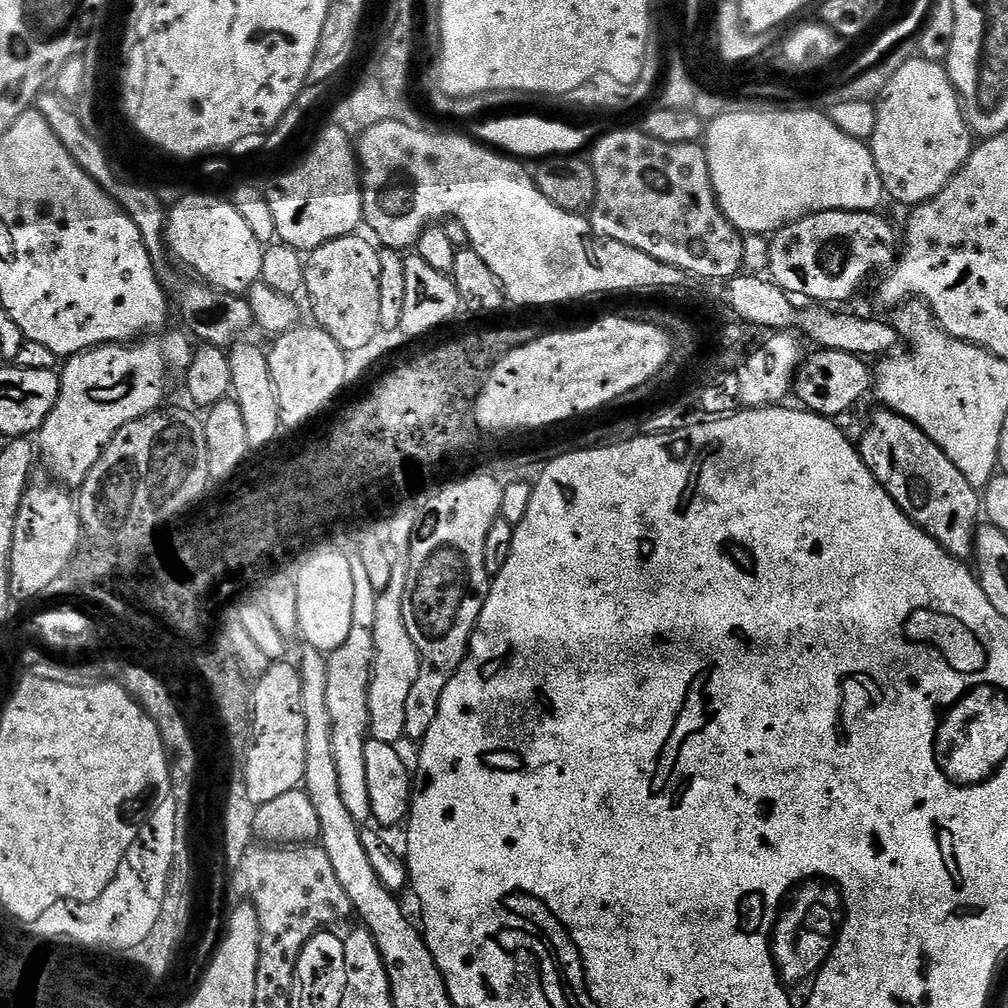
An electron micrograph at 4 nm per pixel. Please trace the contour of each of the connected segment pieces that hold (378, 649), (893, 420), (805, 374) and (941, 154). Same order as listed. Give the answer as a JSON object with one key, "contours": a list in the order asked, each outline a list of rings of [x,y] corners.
{"contours":[[[[398,560],[393,565],[390,583],[384,592],[377,595],[375,604],[375,654],[372,659],[367,706],[371,739],[397,745],[405,737],[406,701],[420,673],[420,654],[405,624],[404,598],[408,581],[407,563]]],[[[879,410],[872,416],[864,437],[858,440],[858,451],[864,464],[872,471],[874,478],[894,498],[894,502],[924,532],[930,534],[947,552],[958,560],[967,561],[974,552],[975,531],[982,512],[982,496],[966,477],[962,470],[946,458],[946,454],[914,422],[902,418],[897,412]]],[[[816,350],[816,353],[809,355],[804,363],[800,365],[800,370],[796,374],[794,381],[795,399],[800,399],[799,403],[807,411],[817,412],[819,416],[829,418],[840,418],[843,412],[848,412],[864,395],[871,393],[874,388],[874,372],[867,359],[855,356],[842,350]]],[[[923,58],[906,62],[906,66],[902,66],[902,70],[894,74],[894,78],[890,78],[890,86],[886,86],[884,95],[880,97],[876,113],[878,126],[874,126],[870,141],[872,157],[878,166],[885,193],[891,199],[893,196],[898,203],[908,204],[907,206],[925,204],[927,200],[937,196],[952,181],[957,170],[968,161],[974,147],[974,136],[968,126],[960,93],[952,85],[943,63]]]]}

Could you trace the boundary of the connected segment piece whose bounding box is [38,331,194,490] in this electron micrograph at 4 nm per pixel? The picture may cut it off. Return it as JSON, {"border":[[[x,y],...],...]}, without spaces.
{"border":[[[168,332],[152,334],[139,342],[123,344],[104,344],[101,348],[89,348],[86,352],[80,352],[77,356],[67,357],[64,372],[59,373],[60,393],[58,402],[46,418],[46,422],[38,433],[38,444],[42,449],[42,460],[48,463],[52,471],[51,479],[67,486],[69,489],[79,489],[84,483],[86,474],[98,462],[104,447],[118,434],[126,422],[134,422],[146,414],[157,411],[165,403],[164,391],[168,388],[168,371],[171,368],[187,369],[192,361],[193,345],[188,345],[188,340],[180,332]]]}

